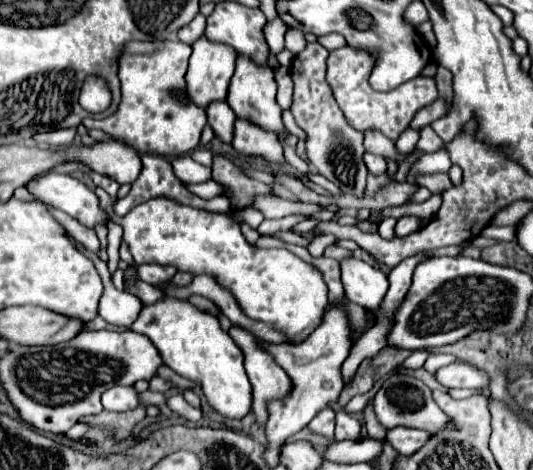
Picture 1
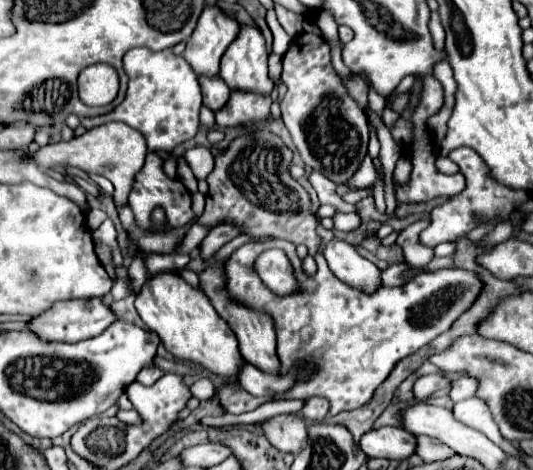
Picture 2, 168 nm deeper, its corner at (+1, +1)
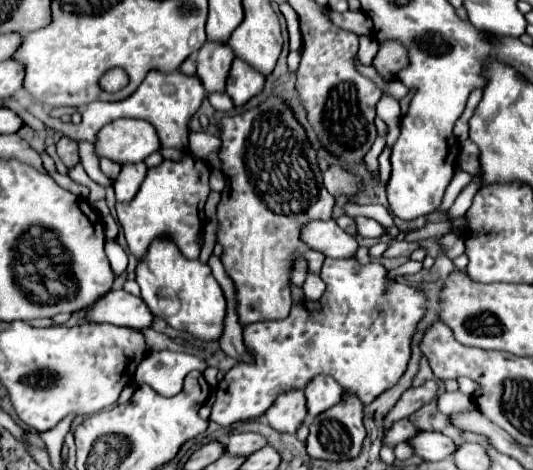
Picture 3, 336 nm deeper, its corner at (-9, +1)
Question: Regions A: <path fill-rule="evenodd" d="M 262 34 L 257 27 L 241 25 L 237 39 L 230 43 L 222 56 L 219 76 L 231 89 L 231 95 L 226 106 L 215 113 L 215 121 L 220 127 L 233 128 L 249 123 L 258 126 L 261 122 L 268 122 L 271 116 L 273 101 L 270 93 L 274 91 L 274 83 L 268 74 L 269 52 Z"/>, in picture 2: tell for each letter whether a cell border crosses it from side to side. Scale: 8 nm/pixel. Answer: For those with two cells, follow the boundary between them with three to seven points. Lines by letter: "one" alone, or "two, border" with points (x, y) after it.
A: two, border (231, 91), (242, 90), (269, 96)

